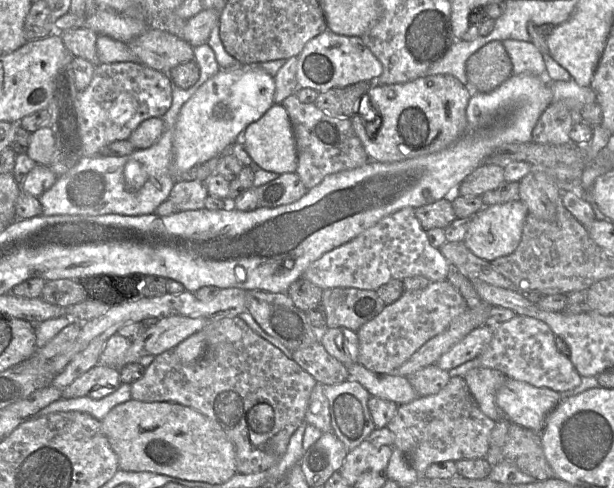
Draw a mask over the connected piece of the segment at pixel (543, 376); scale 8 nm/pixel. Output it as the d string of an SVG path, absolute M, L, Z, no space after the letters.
M516 315L513 319L494 325L494 335L489 346L478 356L482 367L504 373L508 378L526 382L536 387L550 388L562 393L581 383L581 376L570 358L559 352L555 334L541 320Z

